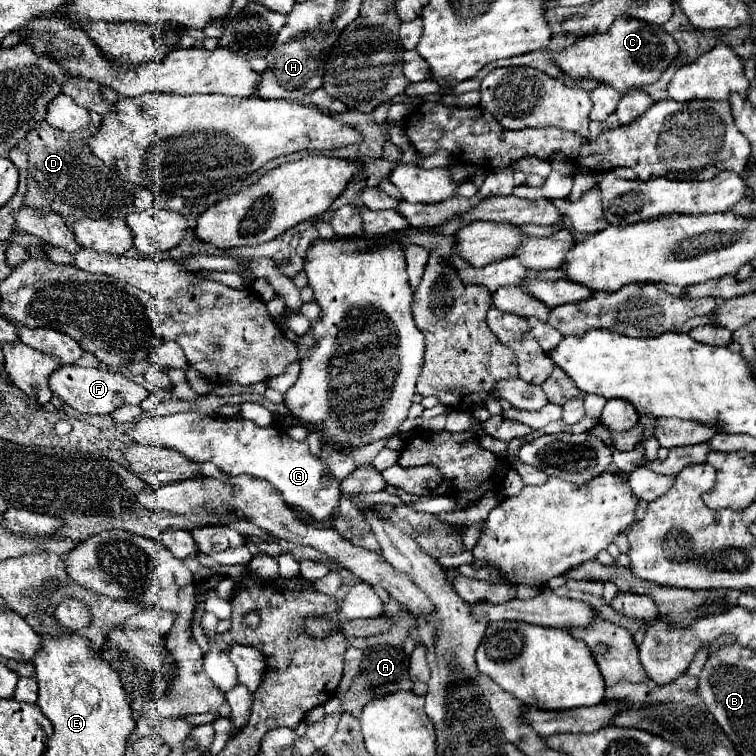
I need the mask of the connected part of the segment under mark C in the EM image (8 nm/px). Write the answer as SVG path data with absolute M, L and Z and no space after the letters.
M621 17L613 21L609 31L581 35L573 45L551 53L551 57L553 63L569 79L591 77L611 87L617 87L621 93L625 93L633 87L637 89L647 83L655 83L667 69L667 65L677 57L677 53L679 47L675 39L663 27L633 17Z

